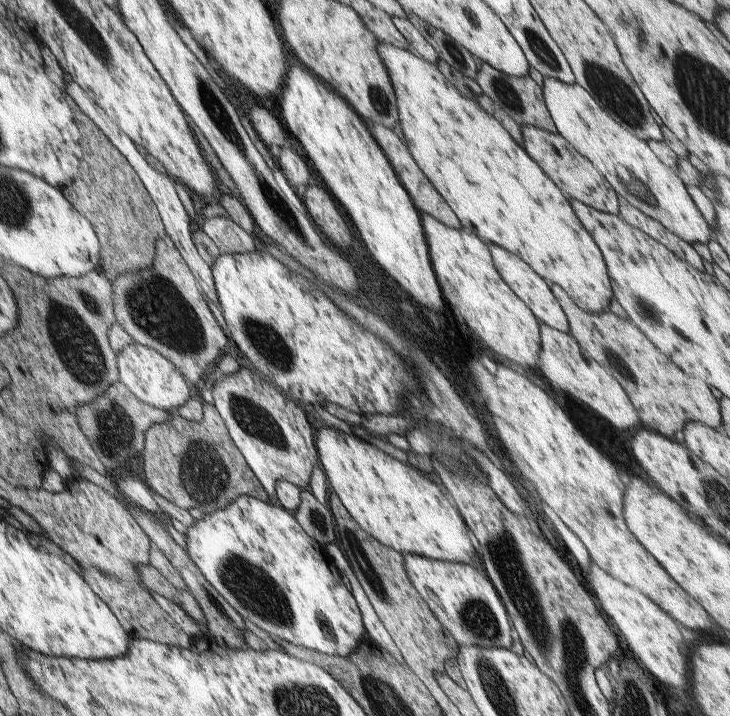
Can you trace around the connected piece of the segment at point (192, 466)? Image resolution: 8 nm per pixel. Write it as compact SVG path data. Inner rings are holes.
M203 402L203 420L189 422L189 426L191 426L189 442L179 460L179 480L181 480L183 490L189 494L189 498L193 502L201 504L201 508L193 508L193 510L203 512L205 510L203 506L209 506L211 512L215 512L215 510L225 508L237 496L251 496L251 498L257 498L263 502L269 500L261 482L255 478L255 474L247 466L245 458L235 448L233 440L229 440L229 432L225 428L219 412L215 410L215 406ZM223 476L229 476L229 490L223 490Z

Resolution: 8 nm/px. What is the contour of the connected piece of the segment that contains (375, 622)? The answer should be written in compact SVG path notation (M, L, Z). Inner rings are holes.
M329 542L329 544L325 546L325 554L333 560L335 568L337 568L339 572L343 572L343 574L347 576L347 580L349 580L351 596L353 596L353 600L355 600L355 604L357 604L357 610L359 610L359 616L361 616L361 624L363 624L363 628L365 628L365 636L367 636L369 640L373 640L375 644L379 644L379 646L381 646L385 652L389 652L393 658L397 658L399 662L403 662L401 652L397 650L393 638L387 634L385 626L383 626L381 620L377 618L371 602L367 600L367 596L365 596L365 592L363 592L357 576L353 574L351 566L349 566L349 562L345 560L345 556L343 556L341 548L337 546L337 542Z

